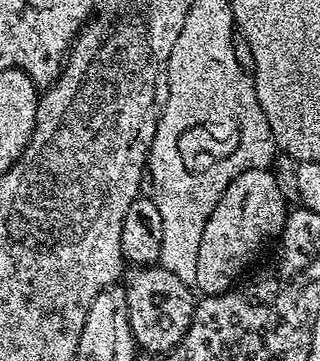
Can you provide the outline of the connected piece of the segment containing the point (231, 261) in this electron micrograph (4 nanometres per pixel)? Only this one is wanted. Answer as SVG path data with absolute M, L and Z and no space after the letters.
M258 167L241 173L221 193L213 213L209 213L205 233L201 233L201 249L197 249L197 277L193 284L200 296L220 295L234 287L255 254L283 232L289 204L273 172Z

